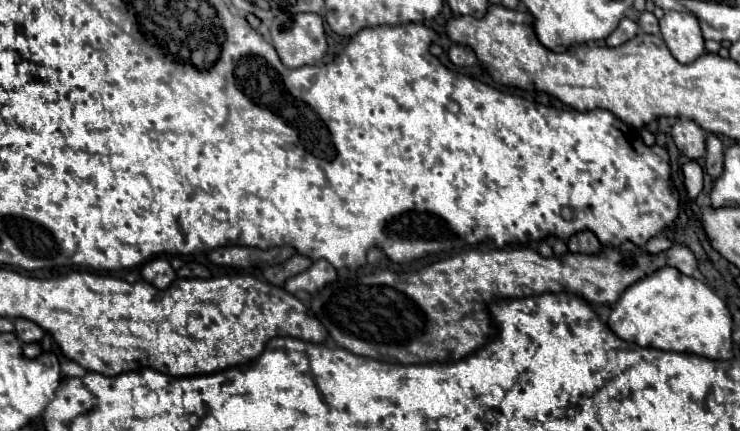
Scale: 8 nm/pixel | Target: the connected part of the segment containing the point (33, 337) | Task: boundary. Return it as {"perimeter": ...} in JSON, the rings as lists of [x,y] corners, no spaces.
{"perimeter":[[[15,319],[13,321],[15,325],[15,333],[17,337],[23,341],[23,343],[39,343],[43,339],[43,329],[39,325],[35,325],[33,321],[27,321],[27,319]]]}

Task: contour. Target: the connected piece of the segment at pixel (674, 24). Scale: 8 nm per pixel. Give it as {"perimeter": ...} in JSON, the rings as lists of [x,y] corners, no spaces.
{"perimeter":[[[667,11],[659,23],[661,37],[679,63],[693,63],[705,53],[699,21],[691,13]]]}

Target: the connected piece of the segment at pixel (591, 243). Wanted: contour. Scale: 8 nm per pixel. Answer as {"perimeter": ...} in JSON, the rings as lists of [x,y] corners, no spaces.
{"perimeter":[[[581,231],[567,241],[567,247],[571,253],[599,253],[601,243],[591,231]]]}

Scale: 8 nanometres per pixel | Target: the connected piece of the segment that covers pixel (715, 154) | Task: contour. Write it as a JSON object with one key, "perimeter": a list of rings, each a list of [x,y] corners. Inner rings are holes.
{"perimeter":[[[715,133],[707,137],[707,173],[711,177],[719,177],[723,171],[723,143]]]}

